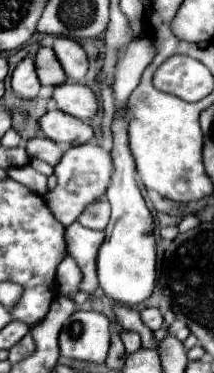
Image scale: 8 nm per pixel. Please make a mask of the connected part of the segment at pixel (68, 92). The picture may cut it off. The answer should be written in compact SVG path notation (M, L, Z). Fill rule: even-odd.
M71 83L59 85L59 87L55 87L53 99L63 113L69 113L87 123L95 117L97 109L99 109L95 93L87 85L71 85Z

